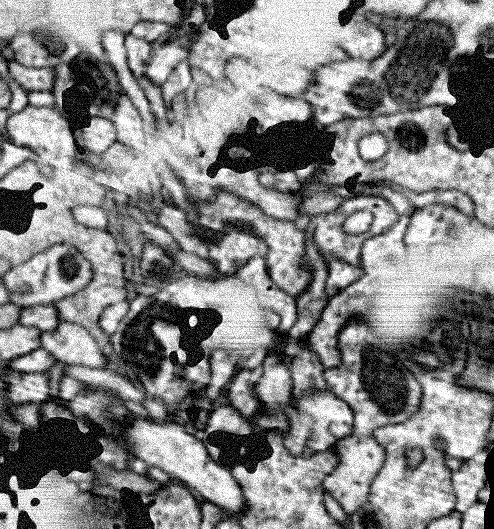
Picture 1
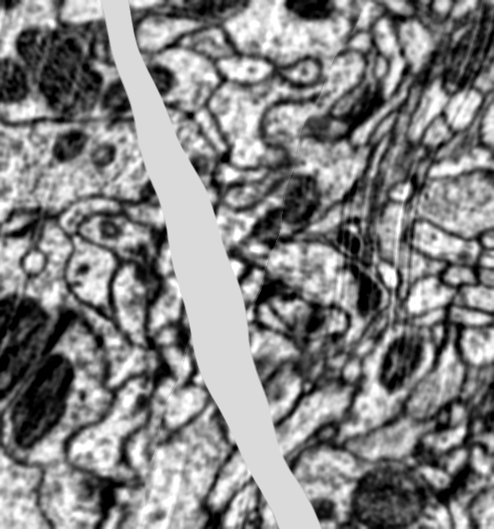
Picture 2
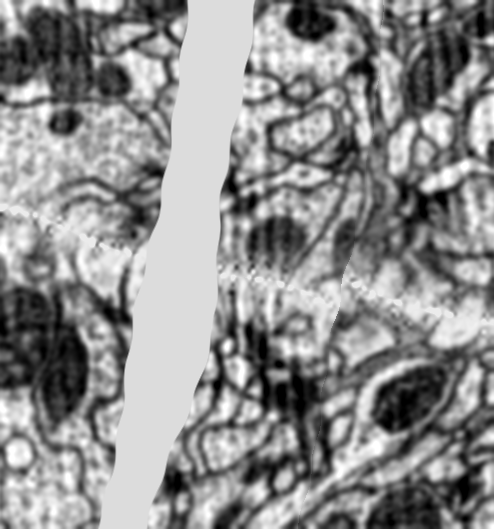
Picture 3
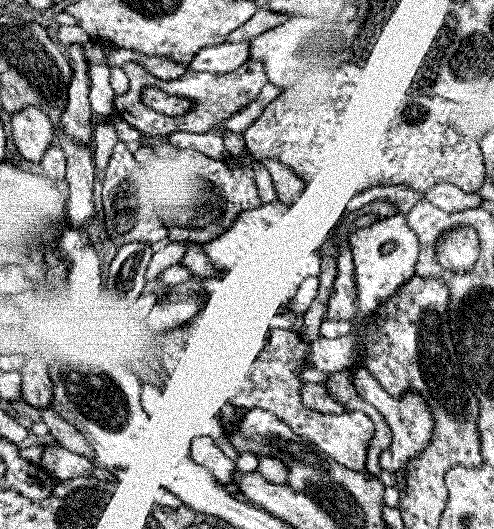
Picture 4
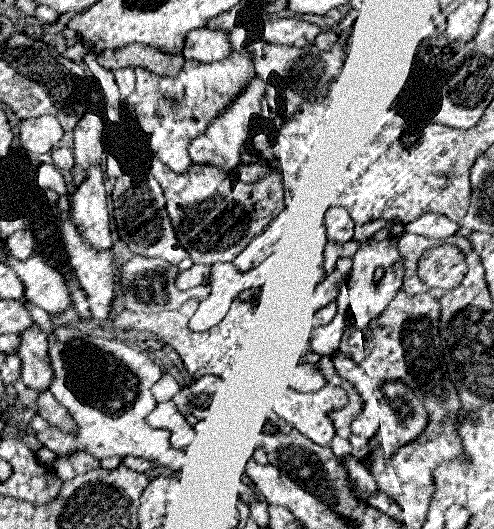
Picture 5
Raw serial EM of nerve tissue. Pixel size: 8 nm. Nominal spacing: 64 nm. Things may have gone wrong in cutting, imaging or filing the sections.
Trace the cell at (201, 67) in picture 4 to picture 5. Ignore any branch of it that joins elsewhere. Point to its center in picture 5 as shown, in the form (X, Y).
(203, 45)

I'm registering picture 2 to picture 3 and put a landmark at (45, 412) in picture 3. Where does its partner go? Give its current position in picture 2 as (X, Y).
(13, 430)

